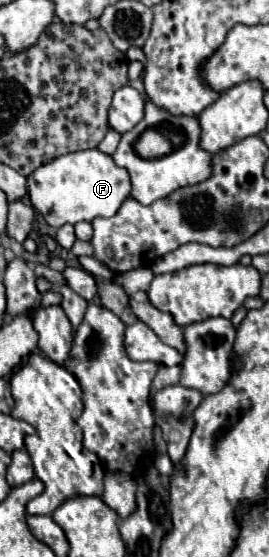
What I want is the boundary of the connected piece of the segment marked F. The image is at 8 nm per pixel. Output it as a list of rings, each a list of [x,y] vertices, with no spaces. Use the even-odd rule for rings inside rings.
[[[98,149],[76,151],[70,155],[56,157],[54,161],[36,169],[28,177],[28,193],[30,193],[32,205],[42,213],[42,217],[50,227],[62,227],[66,223],[74,225],[80,221],[92,221],[96,217],[112,217],[118,211],[118,207],[124,203],[124,199],[130,195],[130,175],[126,169],[118,167],[110,155]]]

